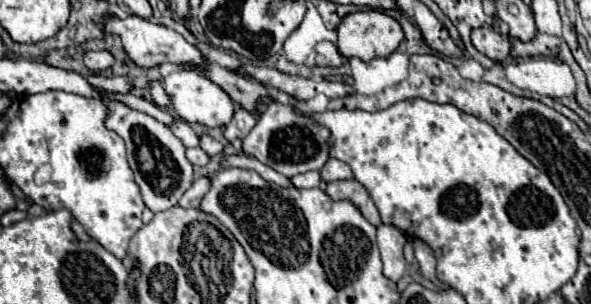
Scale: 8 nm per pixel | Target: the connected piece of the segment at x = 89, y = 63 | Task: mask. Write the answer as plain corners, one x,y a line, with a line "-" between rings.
89,51
89,53
85,53
83,63
93,73
101,73
113,65
113,55
107,51

